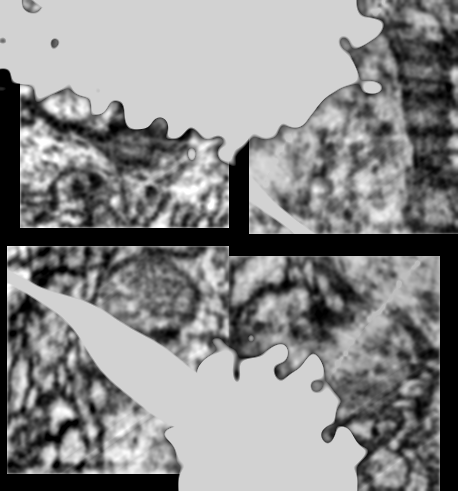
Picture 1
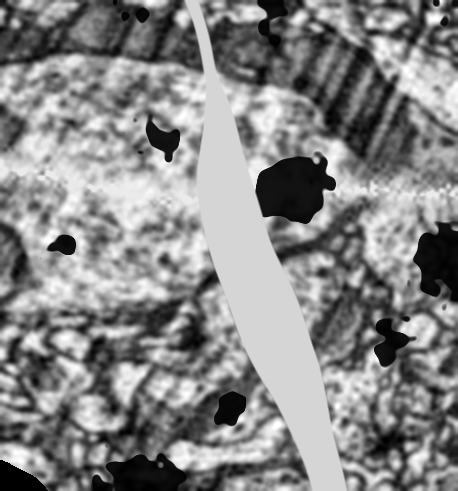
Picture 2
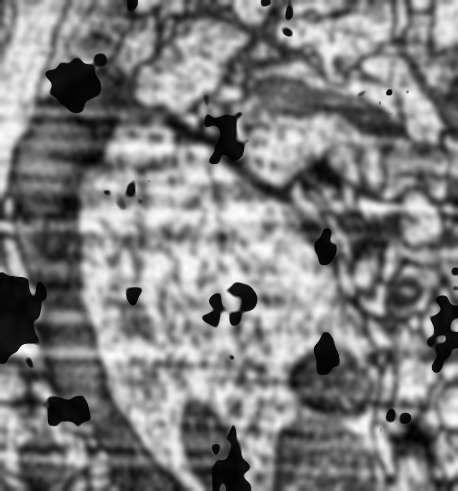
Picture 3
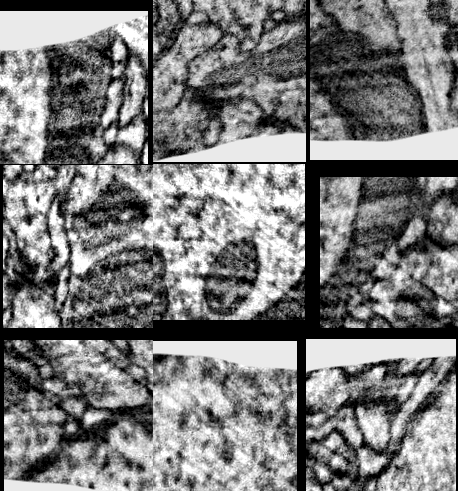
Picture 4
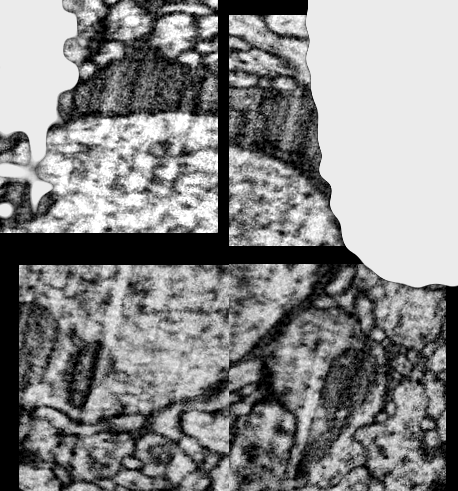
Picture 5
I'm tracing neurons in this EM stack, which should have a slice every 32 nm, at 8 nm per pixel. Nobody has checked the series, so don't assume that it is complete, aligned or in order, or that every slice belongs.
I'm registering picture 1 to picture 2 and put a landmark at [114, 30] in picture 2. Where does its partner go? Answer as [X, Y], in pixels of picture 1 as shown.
[425, 78]

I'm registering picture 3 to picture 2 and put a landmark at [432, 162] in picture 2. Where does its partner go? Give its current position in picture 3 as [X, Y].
[88, 48]

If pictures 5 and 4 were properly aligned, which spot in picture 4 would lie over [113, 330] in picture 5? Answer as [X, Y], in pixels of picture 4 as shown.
[153, 191]

